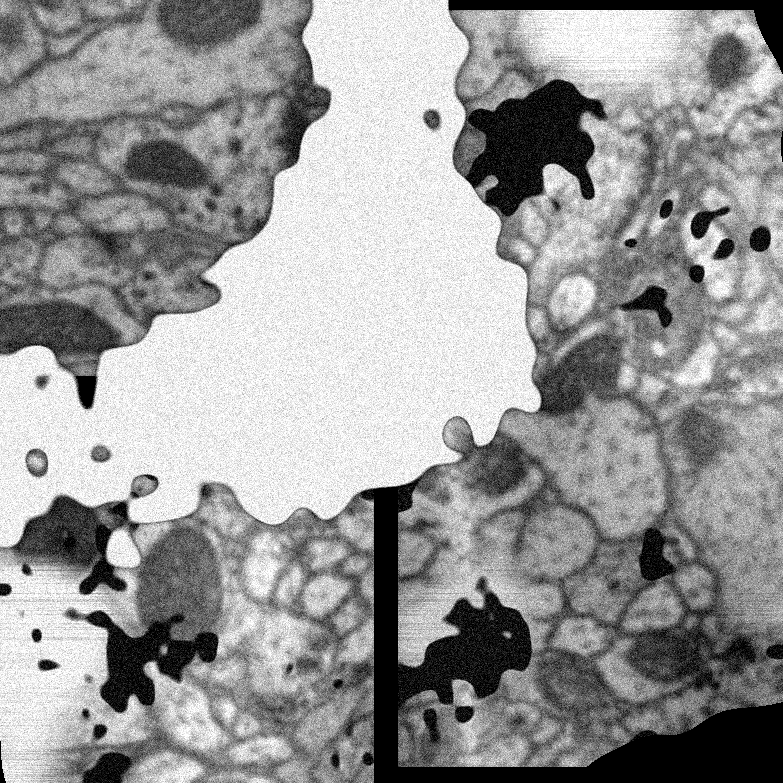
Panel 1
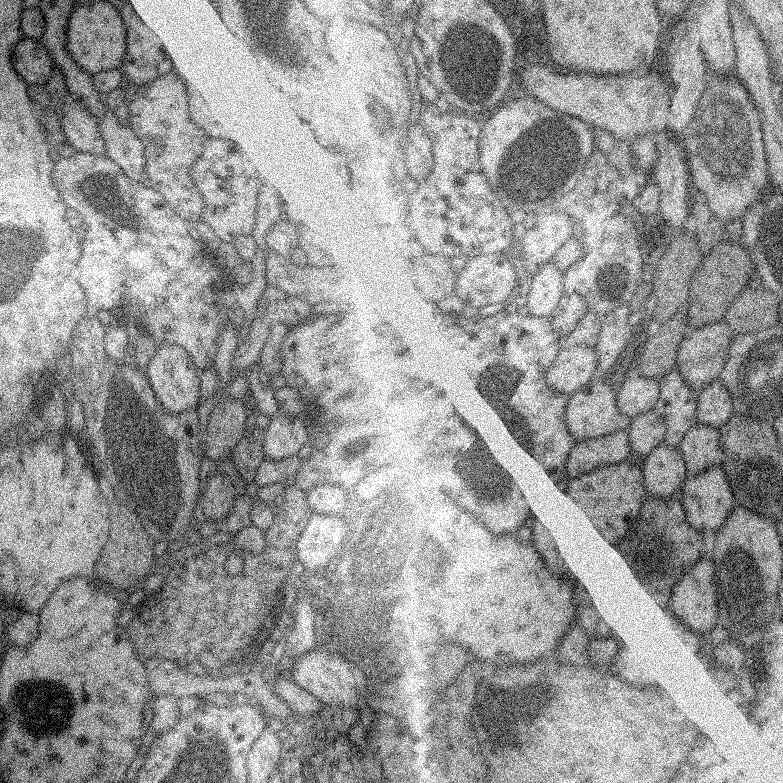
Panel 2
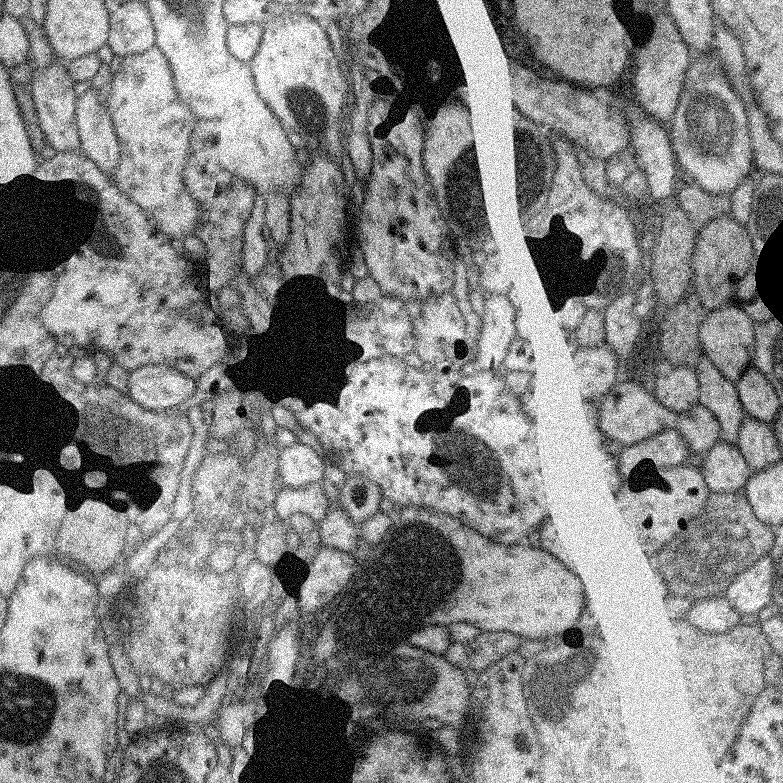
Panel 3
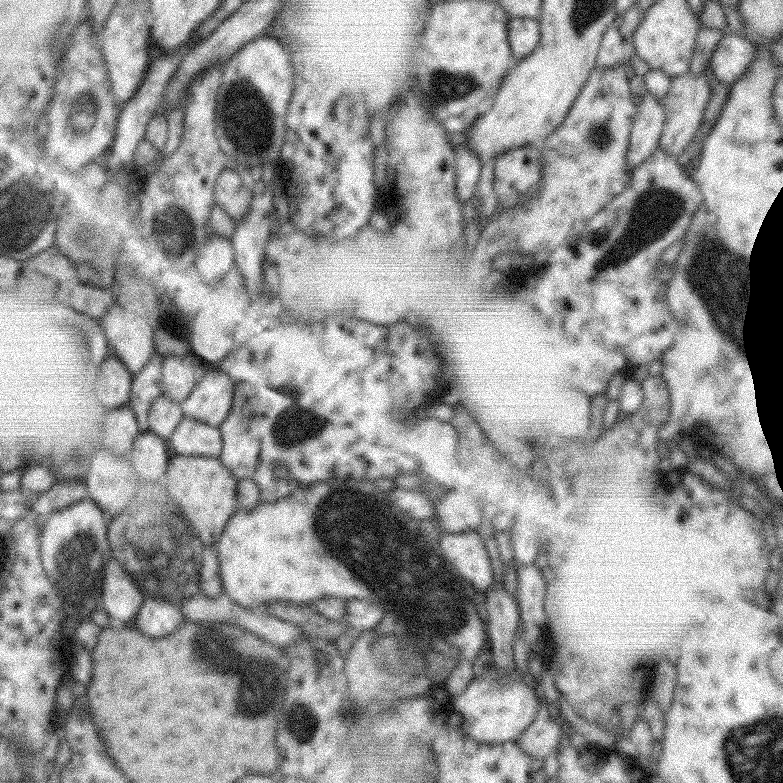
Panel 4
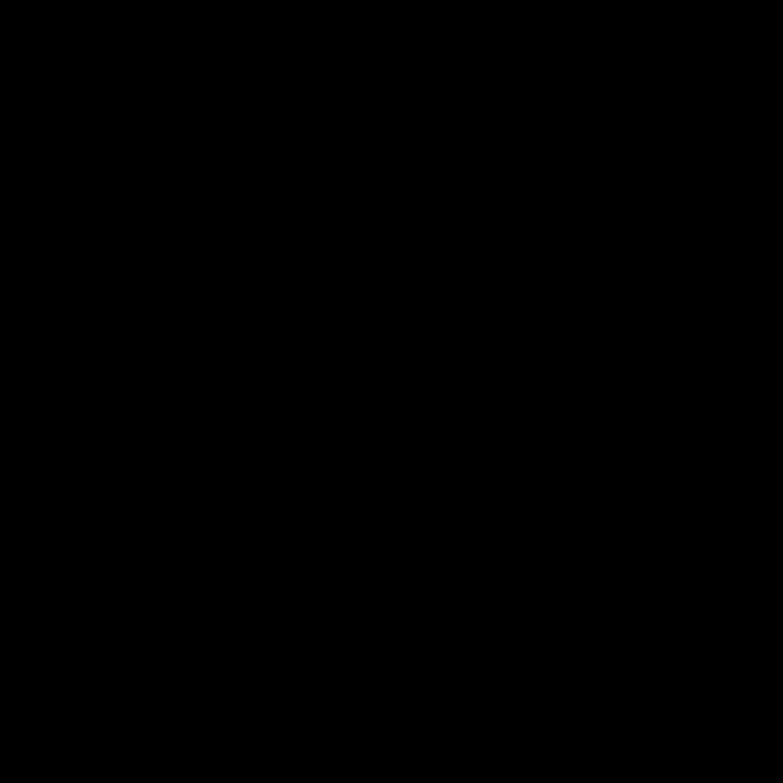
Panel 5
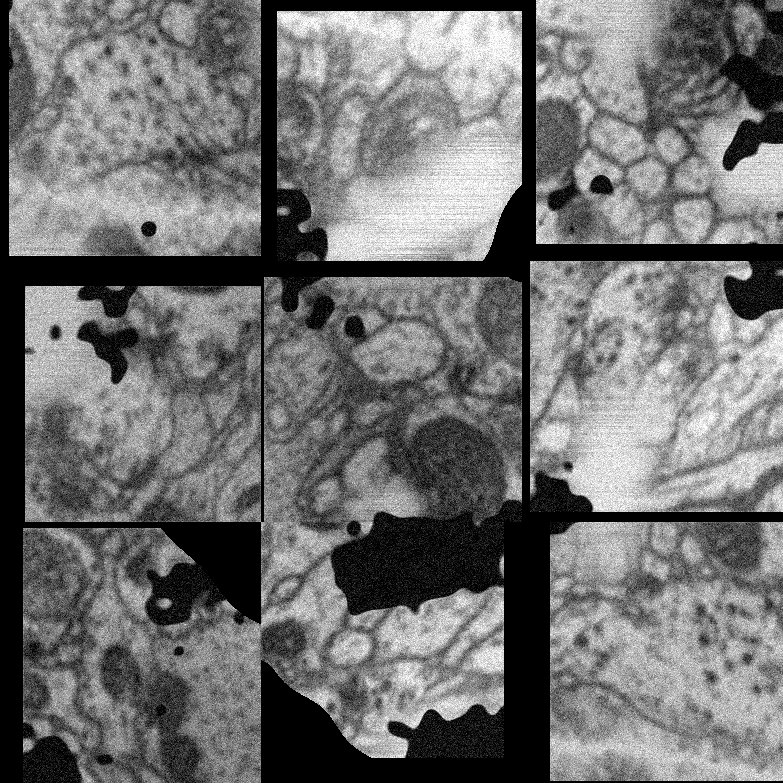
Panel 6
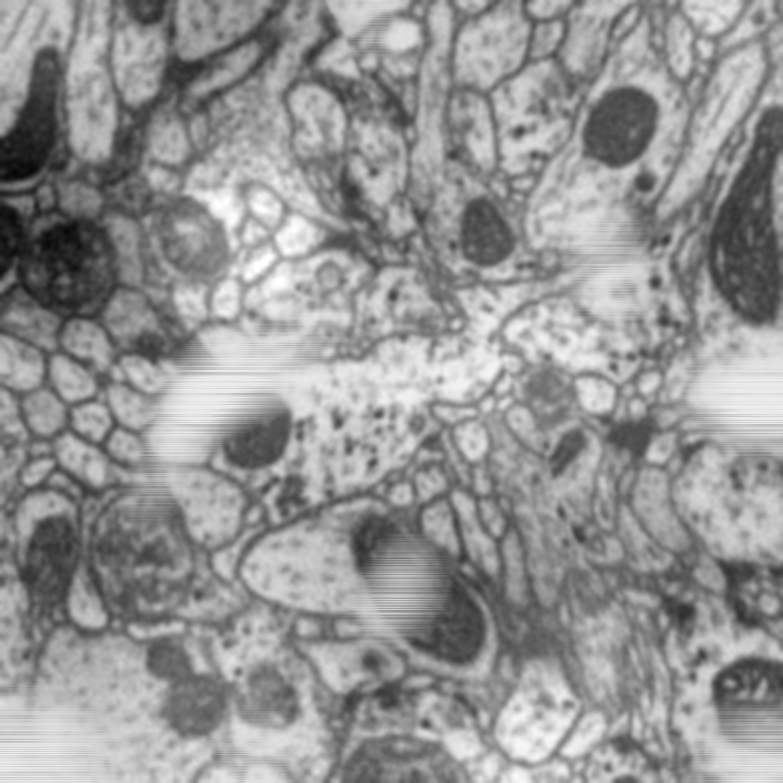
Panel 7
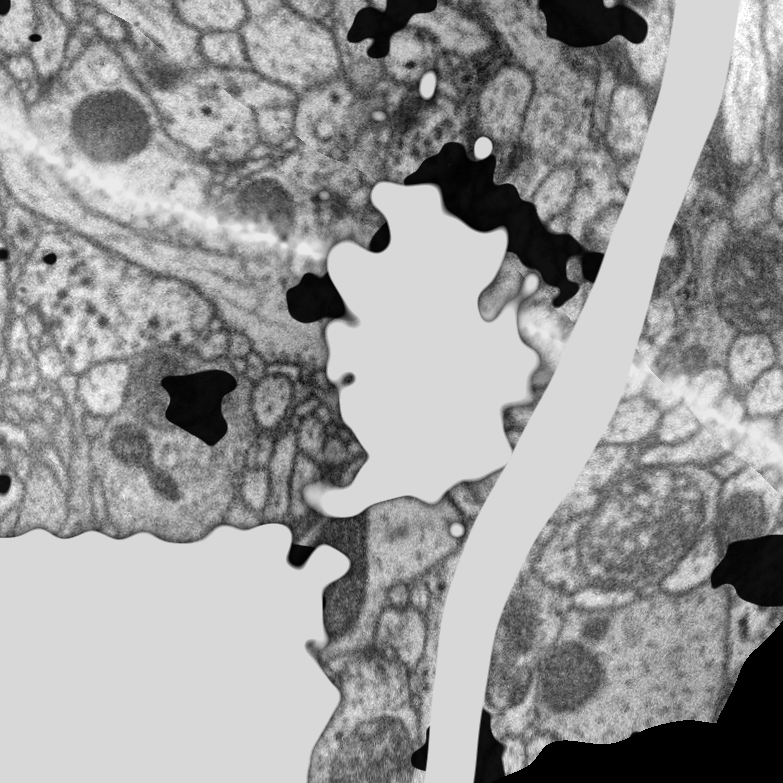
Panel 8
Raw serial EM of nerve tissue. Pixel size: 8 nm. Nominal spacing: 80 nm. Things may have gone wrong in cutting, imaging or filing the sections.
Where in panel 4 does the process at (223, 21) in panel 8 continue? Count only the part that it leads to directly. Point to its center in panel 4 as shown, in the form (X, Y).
(527, 3)

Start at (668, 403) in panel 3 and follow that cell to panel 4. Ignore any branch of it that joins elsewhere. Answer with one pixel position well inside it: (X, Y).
(179, 381)

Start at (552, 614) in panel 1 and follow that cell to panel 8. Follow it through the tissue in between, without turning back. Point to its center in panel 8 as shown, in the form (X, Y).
(679, 425)

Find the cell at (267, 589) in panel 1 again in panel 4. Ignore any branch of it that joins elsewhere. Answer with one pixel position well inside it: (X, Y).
(230, 192)

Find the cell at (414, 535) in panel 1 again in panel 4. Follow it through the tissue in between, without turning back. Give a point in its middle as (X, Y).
(212, 336)

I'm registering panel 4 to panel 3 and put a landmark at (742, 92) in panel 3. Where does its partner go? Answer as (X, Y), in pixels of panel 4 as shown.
(49, 89)

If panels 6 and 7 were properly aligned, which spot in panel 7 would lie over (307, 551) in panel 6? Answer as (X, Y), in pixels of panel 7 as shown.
(616, 67)

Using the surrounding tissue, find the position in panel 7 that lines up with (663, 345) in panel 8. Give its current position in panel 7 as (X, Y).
(188, 327)

